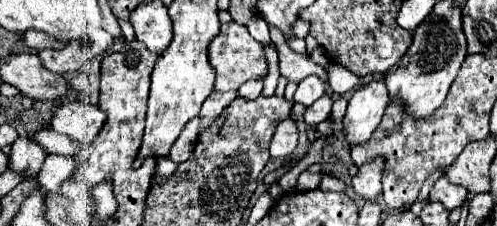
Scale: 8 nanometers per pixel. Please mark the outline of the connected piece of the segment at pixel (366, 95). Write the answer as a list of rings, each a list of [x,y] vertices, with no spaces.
[[[373,78],[349,100],[347,114],[343,118],[345,138],[349,144],[363,144],[375,132],[375,126],[381,122],[385,108],[389,104],[389,90],[385,90],[383,78]]]

